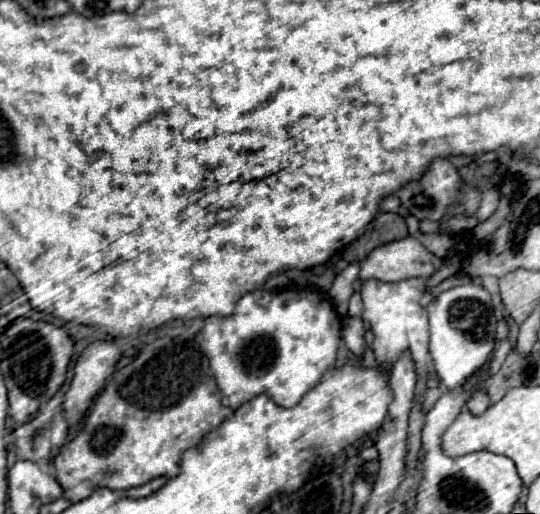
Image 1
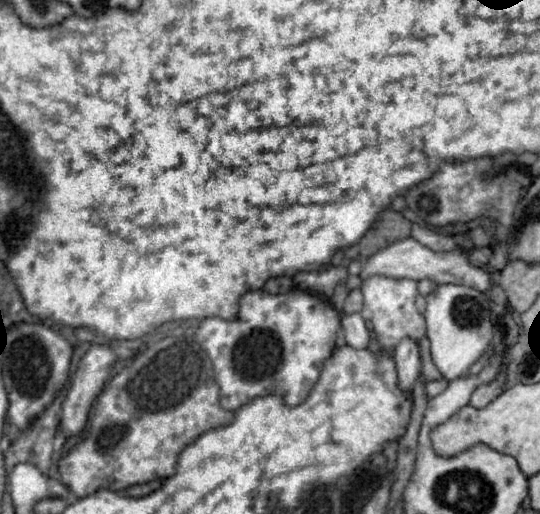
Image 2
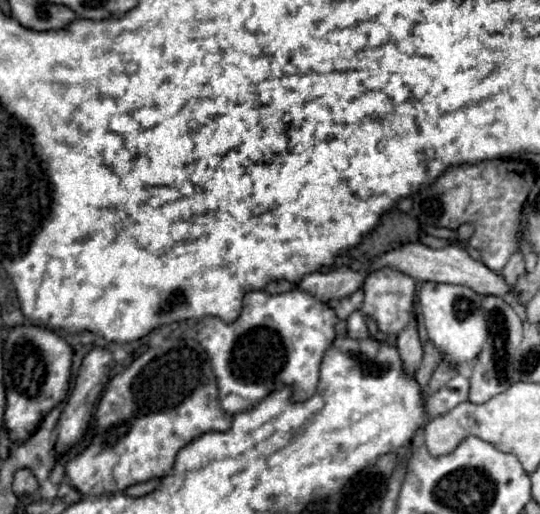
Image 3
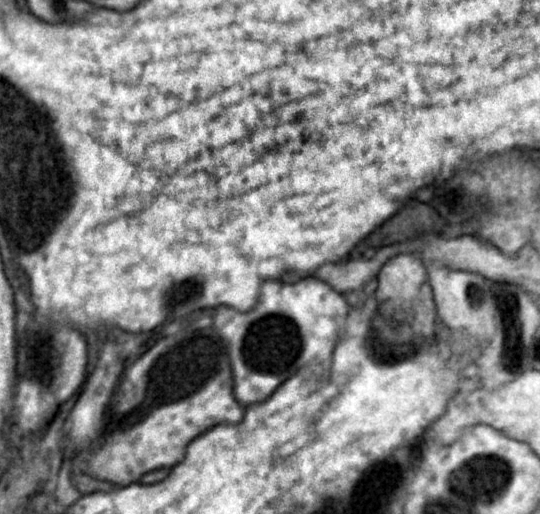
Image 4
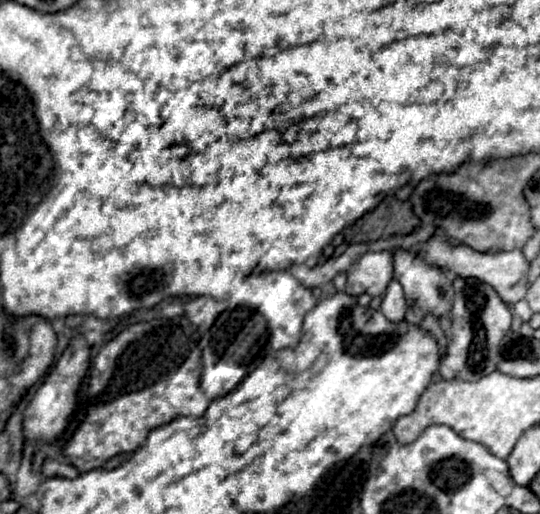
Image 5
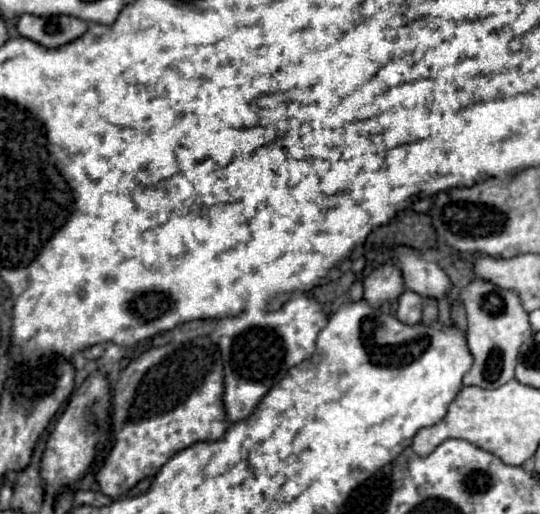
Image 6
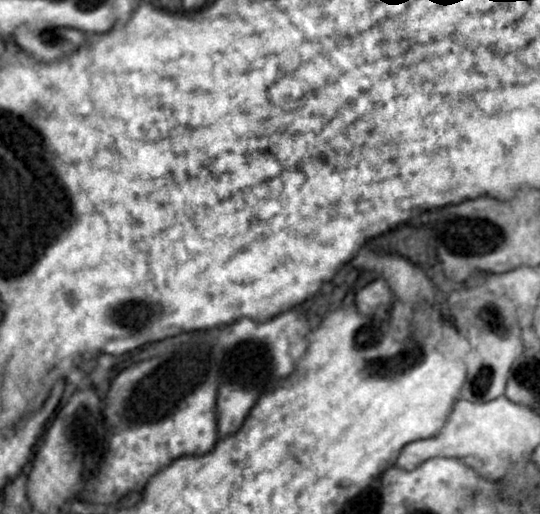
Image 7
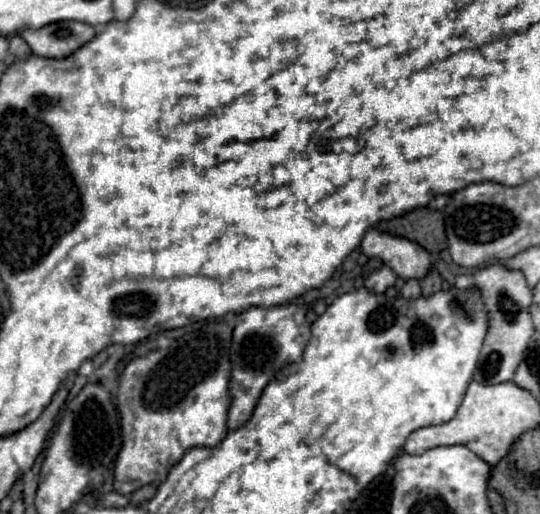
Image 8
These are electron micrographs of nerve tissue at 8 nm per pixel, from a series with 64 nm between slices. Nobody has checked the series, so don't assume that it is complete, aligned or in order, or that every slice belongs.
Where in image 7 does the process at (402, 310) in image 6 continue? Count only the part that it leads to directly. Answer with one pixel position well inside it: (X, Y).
(402, 312)

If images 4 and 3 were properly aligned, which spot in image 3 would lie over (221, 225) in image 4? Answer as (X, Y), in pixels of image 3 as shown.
(207, 236)

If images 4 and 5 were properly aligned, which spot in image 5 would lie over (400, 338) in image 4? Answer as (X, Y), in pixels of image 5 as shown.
(368, 335)

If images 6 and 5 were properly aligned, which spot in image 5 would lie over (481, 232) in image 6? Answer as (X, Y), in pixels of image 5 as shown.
(468, 222)

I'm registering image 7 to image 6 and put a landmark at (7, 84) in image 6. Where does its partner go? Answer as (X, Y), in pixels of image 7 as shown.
(2, 92)

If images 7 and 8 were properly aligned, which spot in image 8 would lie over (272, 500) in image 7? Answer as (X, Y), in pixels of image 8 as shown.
(283, 488)

